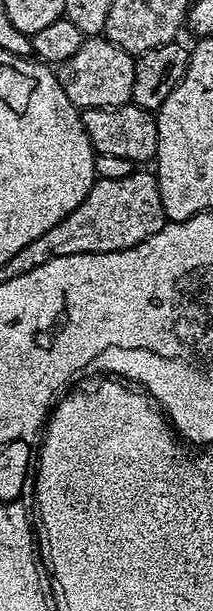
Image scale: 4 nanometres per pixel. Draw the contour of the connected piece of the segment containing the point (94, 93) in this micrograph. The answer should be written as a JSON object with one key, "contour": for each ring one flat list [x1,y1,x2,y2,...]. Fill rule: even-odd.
{"contour":[[97,35,89,37,55,70,62,91,66,91,66,99,74,103,76,108,85,109,117,109,129,104,134,91,134,67,136,57,122,51,107,37]]}

